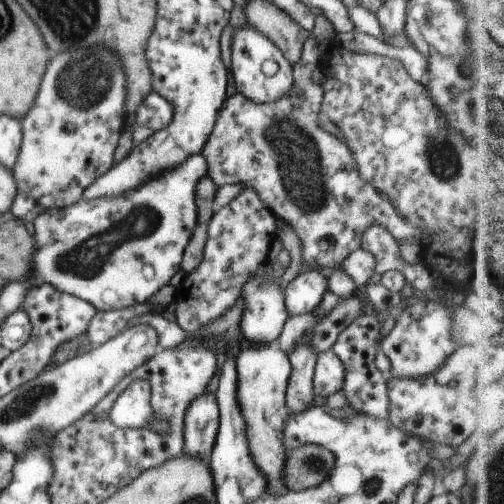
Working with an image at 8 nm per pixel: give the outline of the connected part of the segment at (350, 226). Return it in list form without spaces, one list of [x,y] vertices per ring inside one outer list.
[[[308,36],[308,39],[304,40],[300,60],[293,65],[294,84],[292,84],[292,88],[288,90],[288,94],[286,94],[284,98],[276,100],[276,102],[270,102],[270,104],[256,104],[256,102],[248,100],[246,96],[242,96],[240,92],[231,91],[220,109],[218,120],[216,120],[216,126],[214,126],[214,130],[212,130],[210,138],[208,138],[208,142],[204,144],[204,158],[206,158],[206,164],[208,164],[207,175],[212,178],[212,182],[218,186],[218,189],[224,185],[236,183],[248,184],[248,186],[254,188],[260,200],[264,202],[264,206],[266,206],[278,220],[286,222],[286,224],[296,232],[296,236],[300,238],[300,244],[302,244],[302,258],[304,258],[304,263],[308,265],[309,268],[316,268],[316,270],[321,270],[321,268],[330,268],[330,270],[332,270],[332,268],[341,268],[341,264],[346,260],[346,257],[351,252],[361,248],[362,236],[364,236],[364,232],[371,226],[380,225],[381,227],[386,227],[386,230],[389,230],[390,234],[399,242],[410,241],[415,234],[415,229],[413,229],[410,223],[404,222],[403,217],[397,212],[393,203],[391,203],[386,196],[380,194],[379,191],[360,176],[356,168],[356,162],[354,162],[352,154],[349,153],[344,143],[332,133],[328,133],[318,126],[318,113],[321,110],[323,101],[323,87],[315,84],[311,76],[312,72],[316,70],[317,65],[320,63],[321,57],[321,43],[317,39]]]

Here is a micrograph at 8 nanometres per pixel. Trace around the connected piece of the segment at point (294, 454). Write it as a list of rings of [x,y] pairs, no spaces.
[[[304,444],[288,453],[284,484],[288,491],[300,492],[320,486],[334,468],[335,456],[324,446]]]

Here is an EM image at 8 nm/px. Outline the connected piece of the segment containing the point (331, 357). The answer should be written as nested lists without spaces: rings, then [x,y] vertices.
[[[332,349],[319,354],[313,374],[315,396],[326,398],[343,388],[345,369]]]

